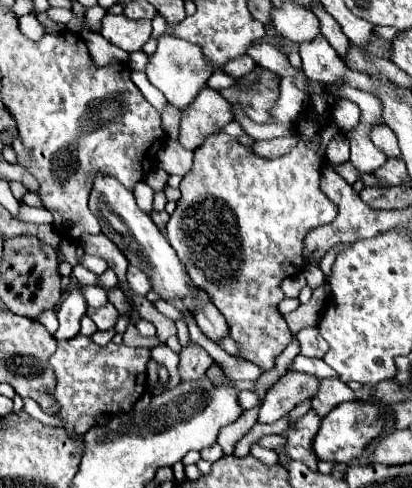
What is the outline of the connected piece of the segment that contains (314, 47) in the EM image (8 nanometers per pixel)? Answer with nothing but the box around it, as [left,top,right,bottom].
[299,37,375,93]

